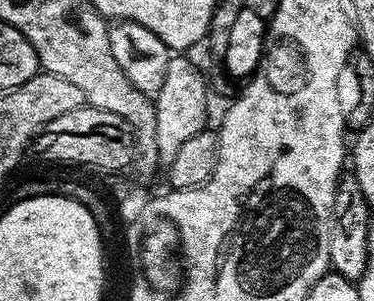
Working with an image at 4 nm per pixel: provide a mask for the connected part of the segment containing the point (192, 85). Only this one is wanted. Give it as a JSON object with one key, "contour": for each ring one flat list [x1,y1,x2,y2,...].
{"contour":[[173,55,170,64,166,66,166,79,162,79,162,87,154,95,158,121,158,155,161,162,172,161,174,154,209,124,208,97,209,85,202,69,200,71,188,55]]}

